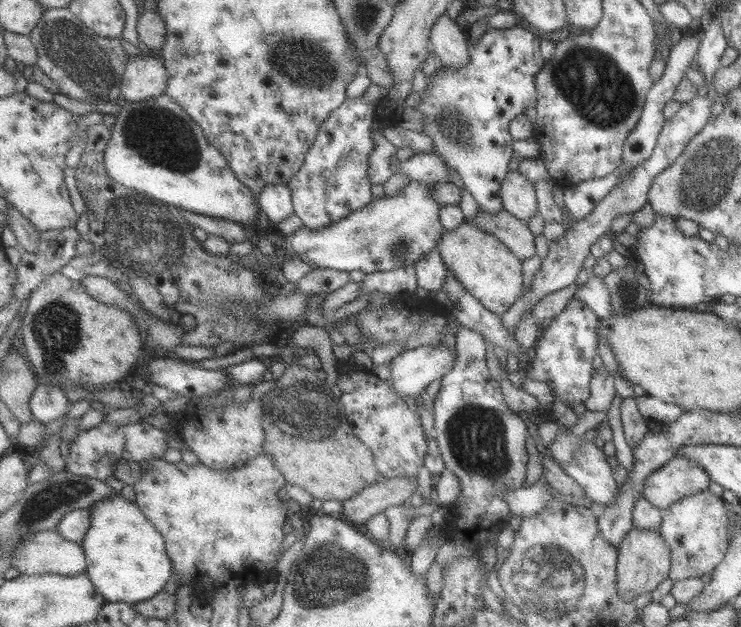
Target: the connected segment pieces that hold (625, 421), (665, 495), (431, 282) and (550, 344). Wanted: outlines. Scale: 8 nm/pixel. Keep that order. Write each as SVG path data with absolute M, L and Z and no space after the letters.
M625 397L621 399L622 402L619 405L619 415L622 425L622 431L624 432L624 440L627 446L632 449L636 448L640 440L650 430L650 421L639 415L635 399L633 397Z
M673 457L644 480L642 497L663 510L683 497L707 489L710 478L698 464L686 458Z
M433 248L427 254L419 256L412 266L418 291L435 293L443 286L447 269L437 248Z
M571 298L571 301L567 303L560 314L557 314L542 326L532 348L532 357L530 357L529 362L527 362L525 368L510 372L508 381L515 388L521 388L523 378L545 382L550 388L551 394L554 392L554 395L559 398L559 402L566 407L571 408L573 405L585 403L590 396L589 381L594 371L593 356L597 354L598 336L595 334L597 321L599 321L599 318L582 301Z

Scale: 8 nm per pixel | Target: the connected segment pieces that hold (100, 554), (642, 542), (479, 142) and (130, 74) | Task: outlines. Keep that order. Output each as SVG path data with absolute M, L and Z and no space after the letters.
M115 495L94 504L89 509L92 526L87 530L84 541L81 543L87 554L86 573L94 581L98 591L106 597L107 602L135 604L153 598L163 591L169 578L174 578L174 561L167 553L166 537L147 518L136 501L131 502L125 496Z
M632 528L618 544L615 586L617 596L632 602L639 596L651 592L661 580L668 578L671 555L658 530Z
M521 26L487 29L477 42L468 44L469 60L463 68L453 70L437 65L440 68L437 68L433 78L429 78L425 89L420 93L420 103L413 107L422 116L421 131L430 136L434 154L442 158L446 166L455 170L460 178L459 184L463 185L479 207L490 213L503 209L499 196L500 182L509 171L509 160L514 157L514 140L508 131L509 123L515 116L536 106L537 91L534 81L545 61L539 53L540 39L539 34L531 33Z
M159 53L149 54L147 57L133 56L123 74L121 85L123 101L139 102L162 95L167 90L170 78L167 66Z

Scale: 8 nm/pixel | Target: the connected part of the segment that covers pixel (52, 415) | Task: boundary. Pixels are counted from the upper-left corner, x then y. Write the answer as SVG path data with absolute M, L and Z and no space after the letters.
M40 384L31 398L31 409L36 422L49 424L68 414L70 402L60 386Z

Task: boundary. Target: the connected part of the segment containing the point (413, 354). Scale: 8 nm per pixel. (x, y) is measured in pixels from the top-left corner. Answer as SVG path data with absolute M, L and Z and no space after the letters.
M442 344L421 346L402 351L391 360L390 377L387 380L392 391L402 400L403 396L414 398L427 383L440 380L457 360L456 349L449 350Z

